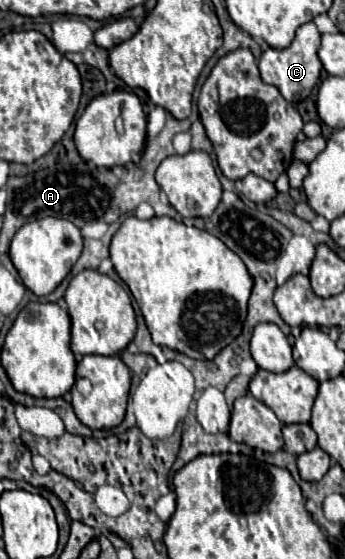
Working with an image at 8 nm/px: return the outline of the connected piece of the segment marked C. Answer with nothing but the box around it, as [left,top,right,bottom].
[259,23,323,105]

